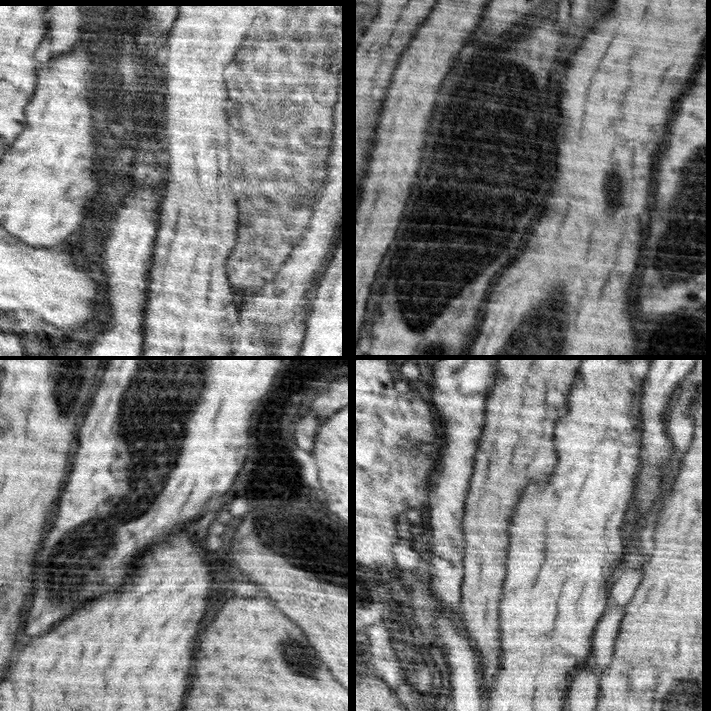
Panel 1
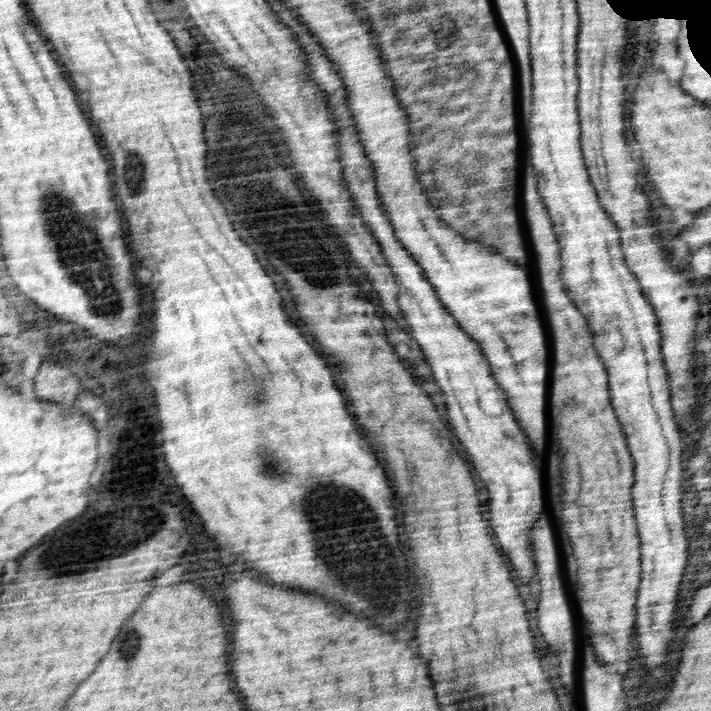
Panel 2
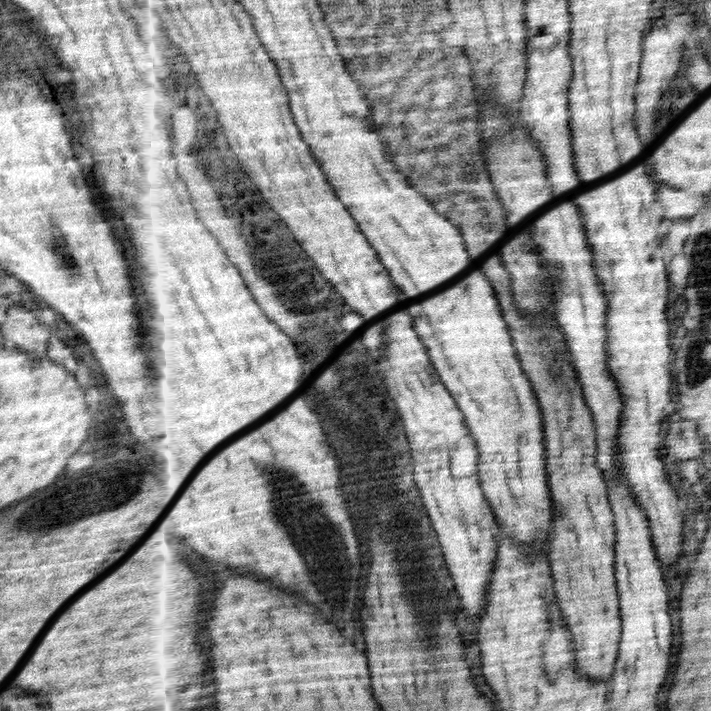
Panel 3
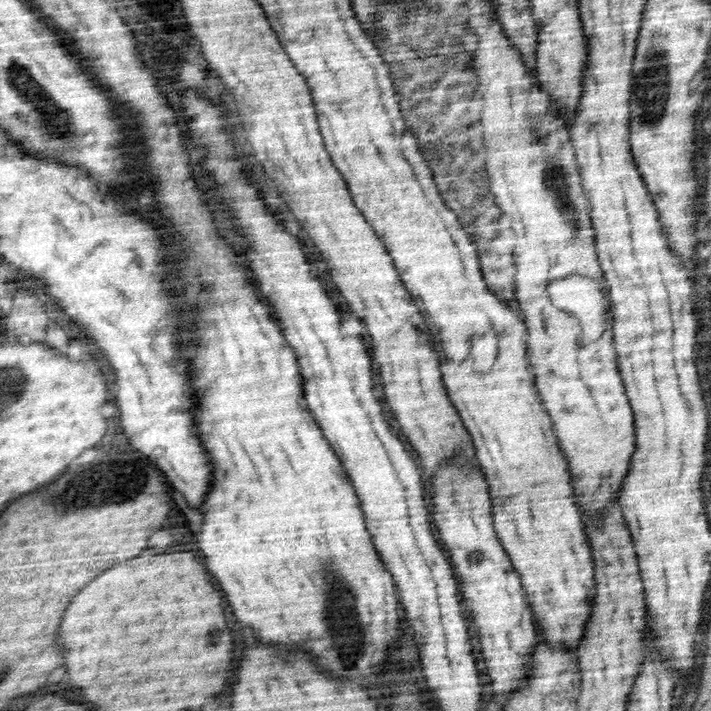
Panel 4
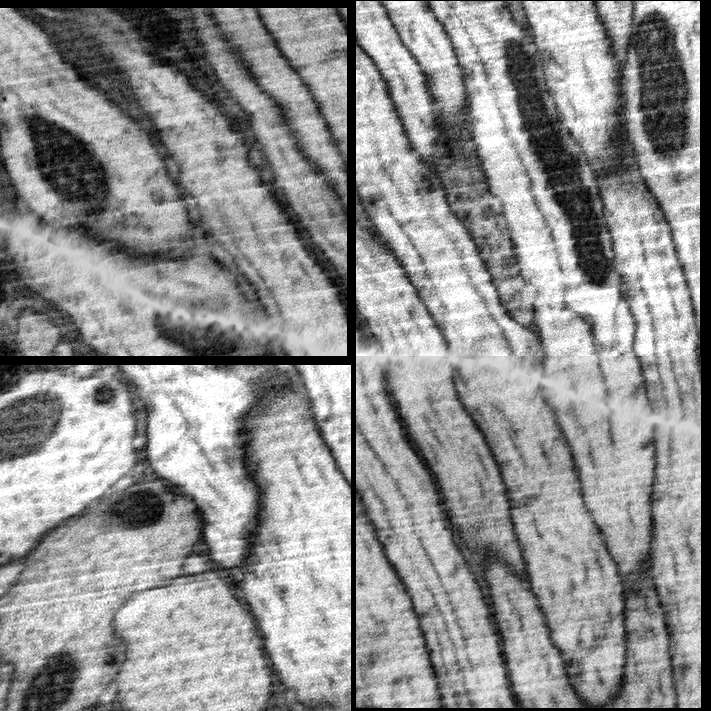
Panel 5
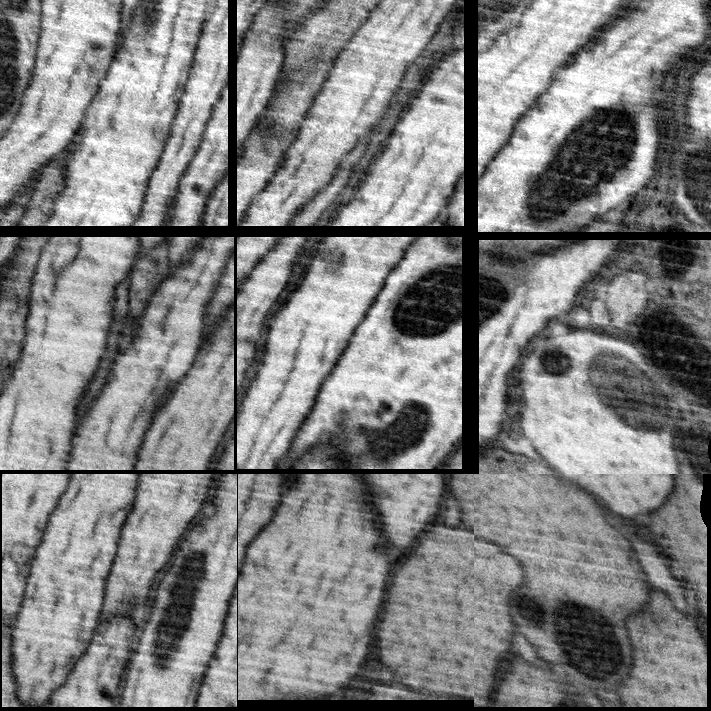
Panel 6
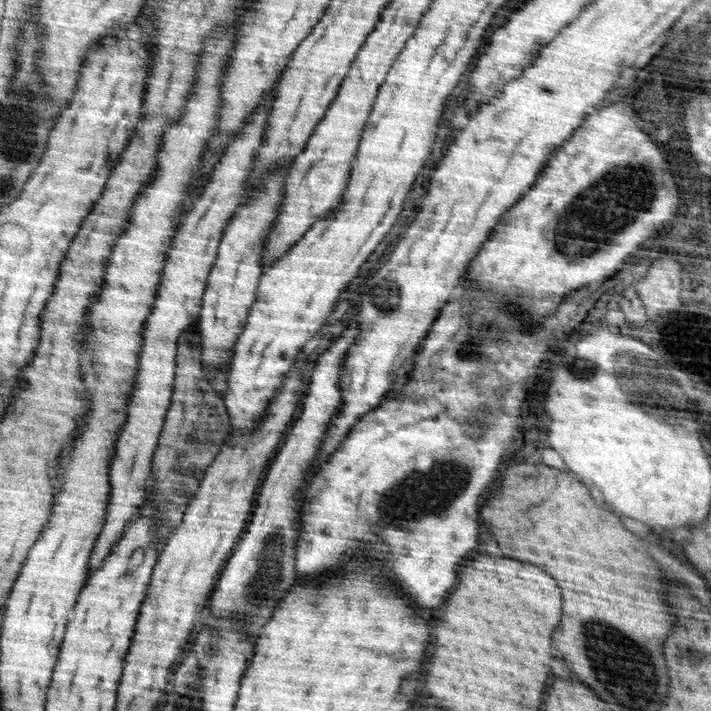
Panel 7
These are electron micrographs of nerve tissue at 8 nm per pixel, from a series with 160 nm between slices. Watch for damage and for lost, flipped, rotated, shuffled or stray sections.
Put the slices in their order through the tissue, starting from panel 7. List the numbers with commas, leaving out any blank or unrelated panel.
7, 6, 5, 4, 3, 2, 1

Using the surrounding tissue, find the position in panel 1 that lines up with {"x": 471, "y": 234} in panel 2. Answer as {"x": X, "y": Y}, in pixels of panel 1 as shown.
{"x": 273, "y": 274}

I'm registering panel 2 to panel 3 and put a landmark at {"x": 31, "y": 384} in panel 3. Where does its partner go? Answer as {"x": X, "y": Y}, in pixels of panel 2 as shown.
{"x": 56, "y": 418}

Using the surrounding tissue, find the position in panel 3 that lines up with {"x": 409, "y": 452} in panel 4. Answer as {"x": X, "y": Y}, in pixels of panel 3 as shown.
{"x": 388, "y": 410}

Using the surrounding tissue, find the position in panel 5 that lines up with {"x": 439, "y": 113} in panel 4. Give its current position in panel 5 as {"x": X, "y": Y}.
{"x": 447, "y": 125}

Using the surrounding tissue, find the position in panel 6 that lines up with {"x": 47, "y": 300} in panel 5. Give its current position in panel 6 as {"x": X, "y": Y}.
{"x": 617, "y": 276}

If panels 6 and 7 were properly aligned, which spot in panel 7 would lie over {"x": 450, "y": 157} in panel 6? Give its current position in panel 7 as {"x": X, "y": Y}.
{"x": 495, "y": 191}

